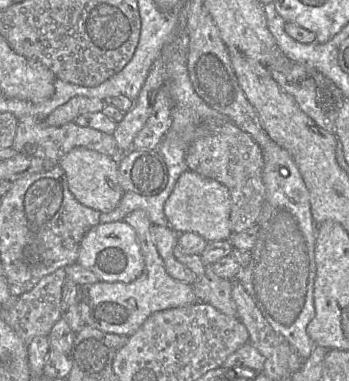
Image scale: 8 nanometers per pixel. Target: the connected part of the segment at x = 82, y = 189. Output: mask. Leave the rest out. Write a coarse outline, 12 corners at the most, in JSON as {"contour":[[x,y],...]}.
{"contour":[[76,147],[59,161],[76,200],[100,213],[125,193],[118,158]]}

